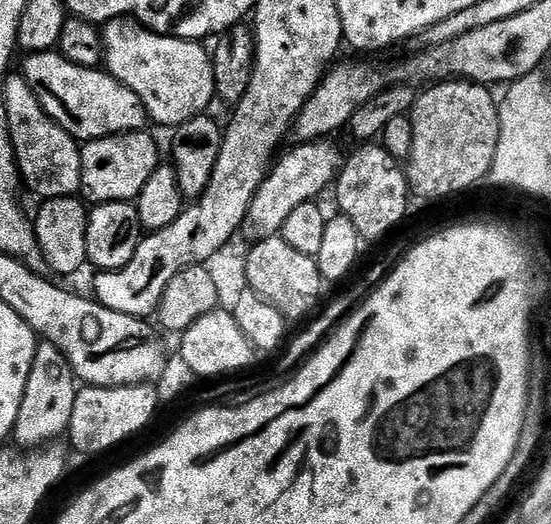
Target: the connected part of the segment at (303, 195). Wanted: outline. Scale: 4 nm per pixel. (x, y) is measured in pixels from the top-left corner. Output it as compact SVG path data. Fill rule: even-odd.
M304 142L293 152L288 152L280 161L277 159L271 165L270 171L260 183L256 197L252 199L252 205L248 211L246 232L252 235L253 241L265 240L277 235L283 229L286 218L290 218L299 204L307 204L317 199L316 195L324 187L331 185L338 175L338 160L327 148L324 142Z

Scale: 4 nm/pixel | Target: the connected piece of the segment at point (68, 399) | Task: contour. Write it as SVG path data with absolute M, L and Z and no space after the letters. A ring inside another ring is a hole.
M47 342L36 345L34 362L30 370L30 378L26 382L26 390L22 406L19 407L18 418L13 428L13 439L26 447L38 446L48 442L69 429L73 410L77 404L77 381L68 359L55 346Z

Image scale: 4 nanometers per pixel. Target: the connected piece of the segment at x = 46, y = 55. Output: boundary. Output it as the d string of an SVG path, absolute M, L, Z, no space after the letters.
M56 50L33 52L23 58L22 75L30 90L34 90L42 110L46 110L48 117L60 124L62 130L75 136L77 141L101 140L125 132L139 132L149 123L148 112L138 94L115 80L111 72L99 67L84 68L80 64L73 64Z

